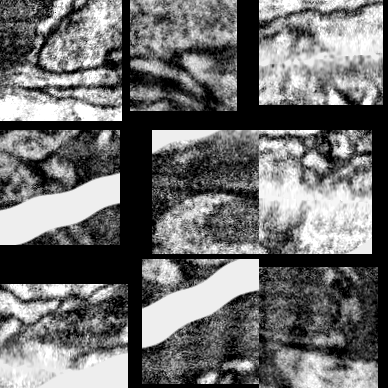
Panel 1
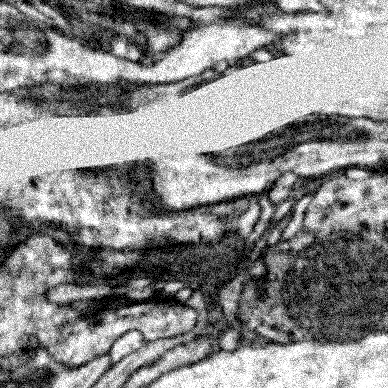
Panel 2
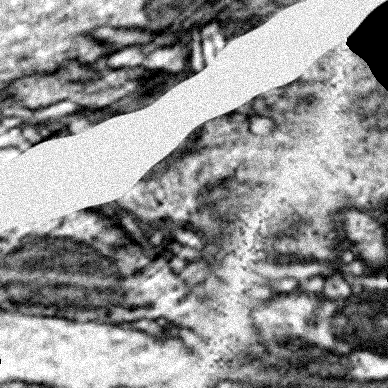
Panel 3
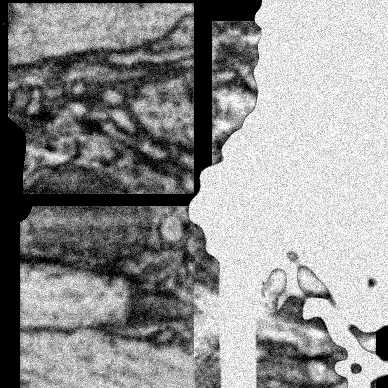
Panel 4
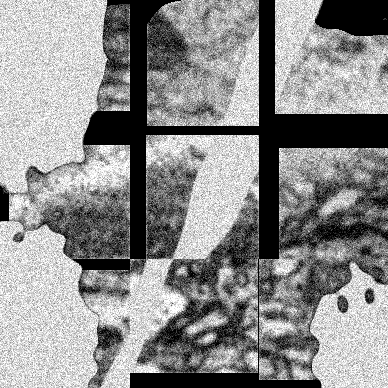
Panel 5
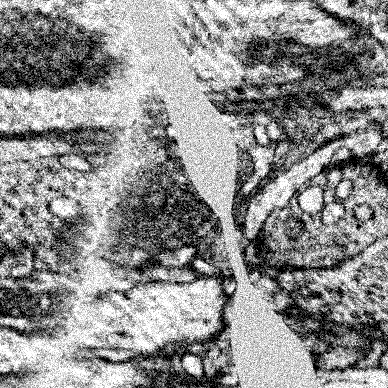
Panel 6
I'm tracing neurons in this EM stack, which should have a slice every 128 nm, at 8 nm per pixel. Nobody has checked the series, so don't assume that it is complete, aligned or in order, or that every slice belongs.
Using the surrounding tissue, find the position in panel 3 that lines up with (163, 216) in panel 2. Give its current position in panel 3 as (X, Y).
(224, 157)

